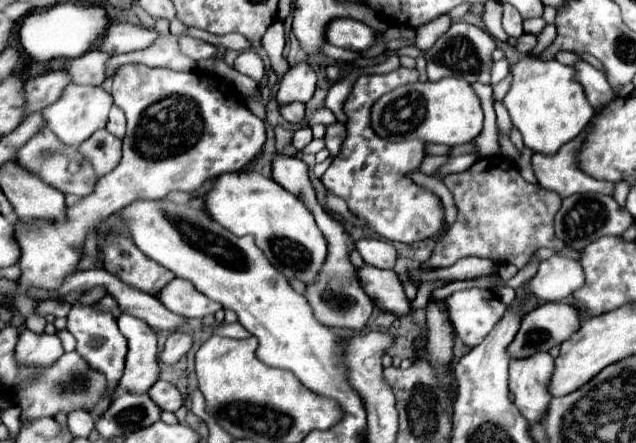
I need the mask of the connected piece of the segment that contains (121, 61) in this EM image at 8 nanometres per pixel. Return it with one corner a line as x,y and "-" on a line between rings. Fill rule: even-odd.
167,35
157,39
149,49
145,51
135,51
135,53
127,53
127,55
117,55
111,57
111,63
107,63
107,77
115,75
115,71
125,65
125,63
145,63
145,65
161,65
161,67
169,67
169,69
181,69
181,71
189,71
195,69
197,65
187,59
185,55
179,53
177,43
175,43
175,35

